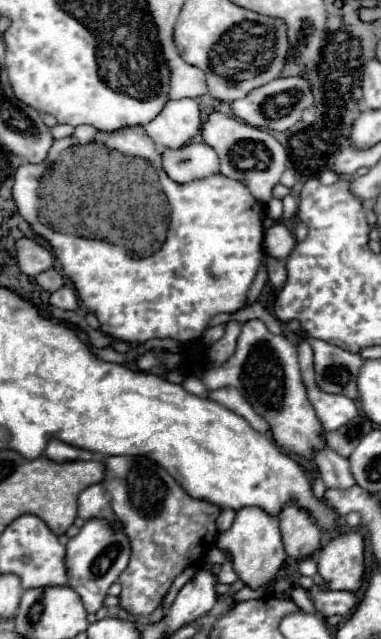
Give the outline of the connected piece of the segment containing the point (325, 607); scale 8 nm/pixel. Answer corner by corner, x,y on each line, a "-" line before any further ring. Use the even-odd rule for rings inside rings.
311,588
311,592
313,592
313,598
315,598
315,608
319,612
323,612
325,616
333,616
333,614
345,616
357,604
355,594
347,592
347,590
337,590
337,592
327,590
327,592
321,592
319,588

